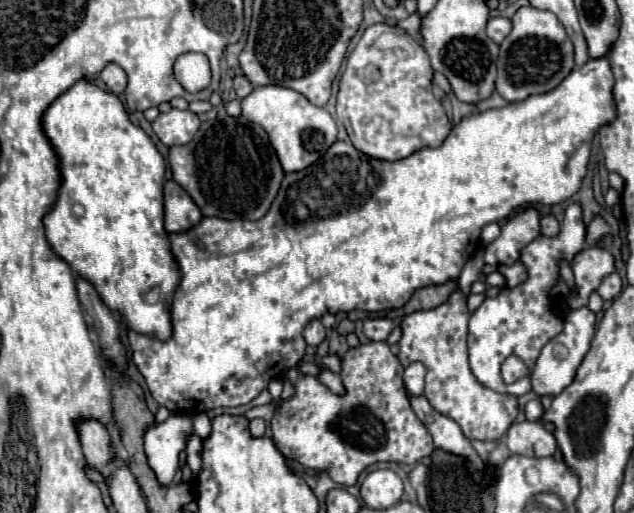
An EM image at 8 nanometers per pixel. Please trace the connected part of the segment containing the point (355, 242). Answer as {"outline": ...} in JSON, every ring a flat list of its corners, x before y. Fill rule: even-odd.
{"outline":[[608,58,600,60,588,60,584,66,574,68,570,76,554,90,538,96,530,96,522,102,508,104,506,108,498,110,486,110,482,114,470,114,460,124,452,128,448,138,440,148,424,148,420,152,414,152,412,156,396,162,384,162,370,158,362,152,358,152,352,142,334,142,330,146,330,154,326,154,320,162,308,166,301,172,285,174,281,183,280,194,274,200,270,212,256,222,250,220,222,220,222,218,202,218,196,226,190,230,168,234,170,238,170,250,172,256,180,268,180,284,174,292,172,302,172,336,168,340,158,340,154,336,144,336,134,330,128,330,128,346,132,350,132,362,140,370,140,374,146,380,146,386,152,394,152,398,166,406,174,414,186,414,196,416,200,412,210,412,220,406,240,406,254,400,262,390,268,388,268,382,276,376,280,378,286,370,294,368,306,350,306,342,302,338,304,326,312,318,320,318,326,312,350,312,350,310,390,310,396,306,404,306,404,302,410,300,412,292,424,286,436,286,446,284,450,280,456,280,460,276,462,266,470,260,470,256,480,246,480,230,490,224,508,218,516,208,520,206,534,206,534,204,558,204,566,198,570,198,578,188,586,174,586,164,590,158,590,144,594,138,594,132,602,126,614,120,614,98,612,98,612,86,614,78,610,72]]}

